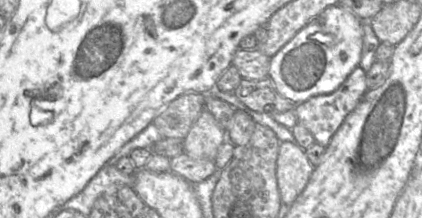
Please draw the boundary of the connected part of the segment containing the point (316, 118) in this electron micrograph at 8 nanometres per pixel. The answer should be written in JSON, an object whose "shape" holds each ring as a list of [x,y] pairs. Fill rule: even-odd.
{"shape":[[[358,66],[334,92],[314,96],[297,104],[295,106],[297,121],[309,130],[316,143],[326,148],[345,118],[356,108],[367,91],[366,72]]]}

